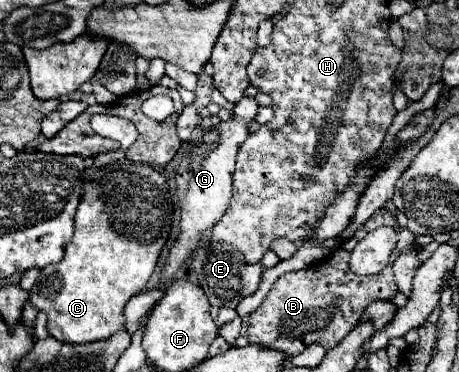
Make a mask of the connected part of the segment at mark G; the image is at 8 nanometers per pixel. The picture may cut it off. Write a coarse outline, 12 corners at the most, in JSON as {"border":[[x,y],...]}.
{"border":[[236,103],[222,121],[182,145],[178,241],[168,283],[200,237],[228,209],[238,147],[258,103]]}

